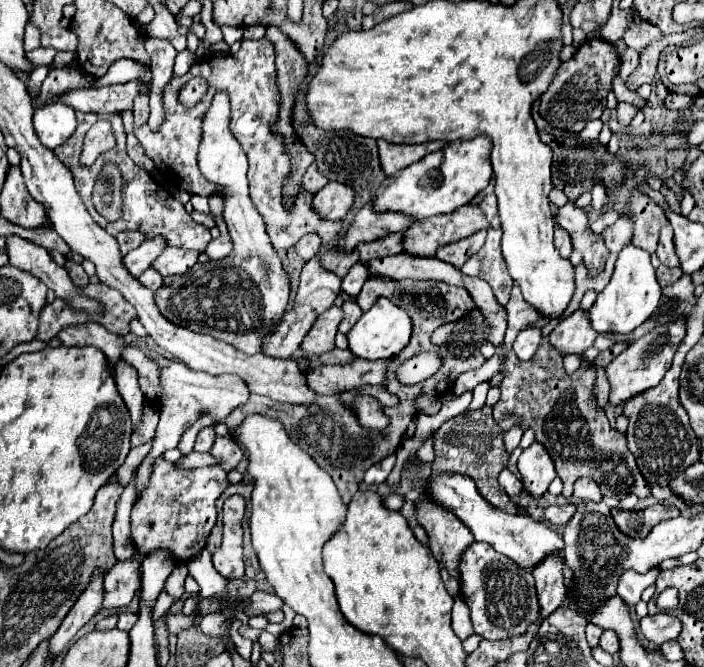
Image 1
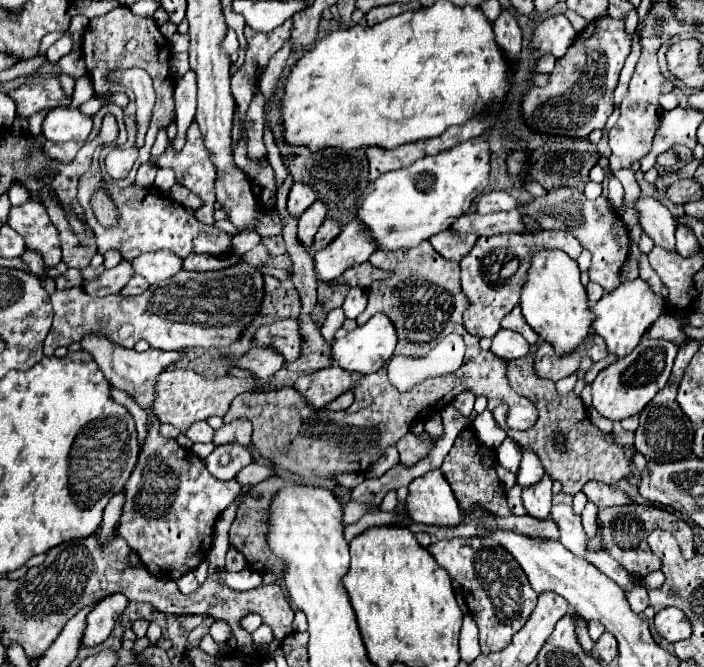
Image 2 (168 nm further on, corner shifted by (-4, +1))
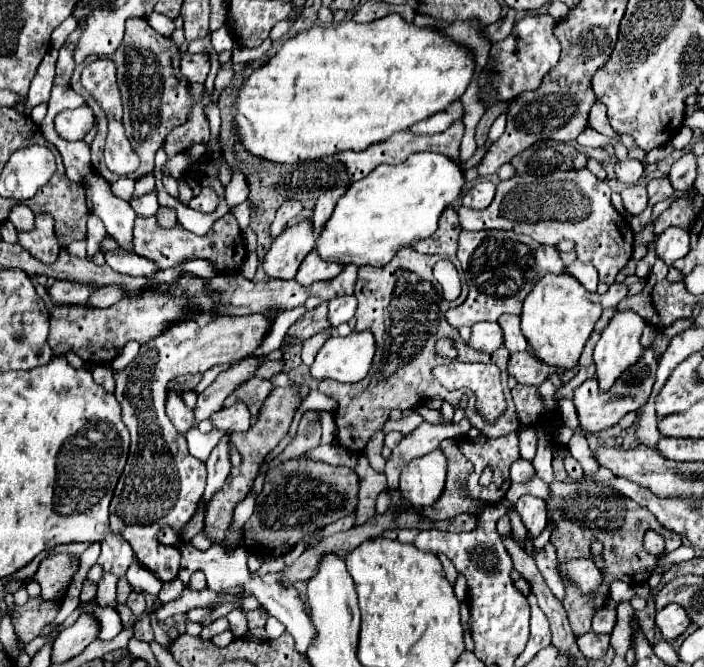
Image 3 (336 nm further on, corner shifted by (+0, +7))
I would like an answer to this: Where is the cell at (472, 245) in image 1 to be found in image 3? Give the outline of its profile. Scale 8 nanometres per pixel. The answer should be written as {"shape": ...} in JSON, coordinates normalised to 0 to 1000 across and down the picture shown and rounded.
{"shape":[[[634,310],[631,319],[625,322],[619,349],[591,364],[588,373],[605,382],[648,382],[648,355],[653,346],[656,340],[651,334],[651,316],[642,310]]]}

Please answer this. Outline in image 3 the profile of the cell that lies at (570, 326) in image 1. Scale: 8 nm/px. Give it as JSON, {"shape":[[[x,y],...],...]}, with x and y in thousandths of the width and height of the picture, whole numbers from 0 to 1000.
{"shape":[[[741,526],[741,529],[724,529],[722,538],[722,562],[727,562],[739,577],[767,577],[776,571],[778,562],[793,559],[793,553],[778,553],[770,541],[761,541],[756,535],[756,526]]]}

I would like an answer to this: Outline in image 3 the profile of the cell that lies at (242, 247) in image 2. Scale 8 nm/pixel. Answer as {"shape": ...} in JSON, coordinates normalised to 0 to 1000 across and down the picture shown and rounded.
{"shape":[[[347,301],[345,304],[338,304],[338,307],[332,307],[332,310],[327,310],[327,319],[338,328],[338,334],[341,334],[341,343],[344,346],[349,346],[349,340],[352,340],[352,325],[355,325],[355,307]]]}

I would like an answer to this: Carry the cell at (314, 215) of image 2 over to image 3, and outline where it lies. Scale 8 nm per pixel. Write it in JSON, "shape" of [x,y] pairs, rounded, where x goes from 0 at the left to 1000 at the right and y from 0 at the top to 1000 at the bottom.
{"shape":[[[429,331],[418,340],[409,340],[403,352],[398,352],[384,376],[375,385],[375,409],[386,418],[418,418],[426,394],[443,376],[446,349],[443,340]]]}

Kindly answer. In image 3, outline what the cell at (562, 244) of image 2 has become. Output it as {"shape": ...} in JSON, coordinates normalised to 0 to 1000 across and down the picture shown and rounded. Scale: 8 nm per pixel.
{"shape":[[[656,343],[653,355],[651,355],[651,391],[659,403],[659,415],[668,430],[668,439],[665,439],[665,448],[653,460],[636,463],[634,481],[642,490],[656,490],[656,487],[670,490],[679,481],[705,481],[713,469],[739,472],[741,454],[744,454],[747,442],[756,436],[756,430],[761,427],[761,421],[767,421],[776,409],[798,409],[801,406],[801,394],[793,382],[790,370],[767,367],[747,352],[722,349],[722,346],[659,346]]]}

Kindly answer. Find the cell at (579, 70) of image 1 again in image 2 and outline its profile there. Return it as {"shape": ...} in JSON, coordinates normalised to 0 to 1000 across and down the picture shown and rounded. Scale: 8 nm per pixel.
{"shape":[[[861,22],[858,28],[841,31],[821,49],[813,70],[790,94],[781,109],[781,124],[756,133],[744,145],[741,160],[747,184],[767,199],[810,205],[835,205],[844,193],[858,193],[872,163],[872,130],[895,79],[895,61],[881,28]]]}

